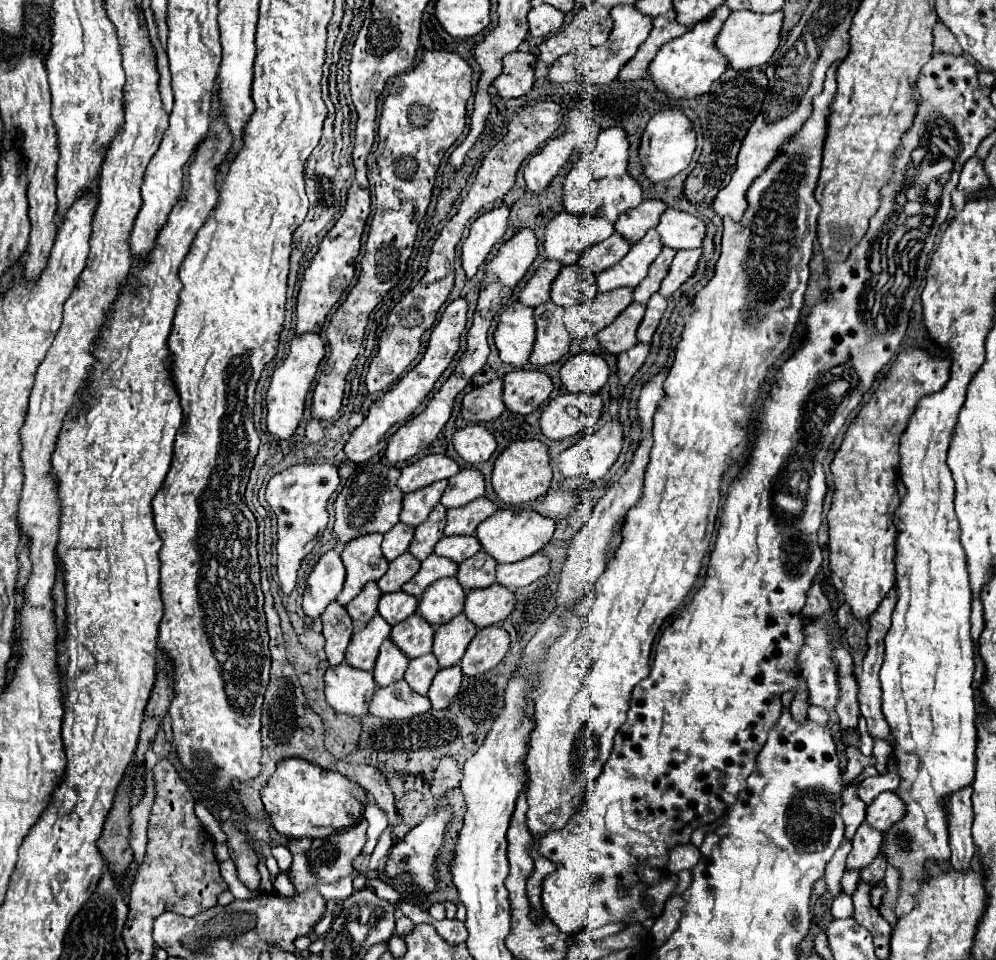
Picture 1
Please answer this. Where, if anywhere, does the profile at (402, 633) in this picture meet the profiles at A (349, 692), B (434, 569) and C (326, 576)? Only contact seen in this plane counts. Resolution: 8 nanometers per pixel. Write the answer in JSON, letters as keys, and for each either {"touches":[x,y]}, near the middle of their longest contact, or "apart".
{"A":"apart","B":"apart","C":"apart"}

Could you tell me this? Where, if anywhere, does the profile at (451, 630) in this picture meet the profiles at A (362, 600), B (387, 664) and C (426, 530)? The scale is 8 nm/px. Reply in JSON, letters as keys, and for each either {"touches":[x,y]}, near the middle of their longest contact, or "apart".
{"A":"apart","B":"apart","C":"apart"}

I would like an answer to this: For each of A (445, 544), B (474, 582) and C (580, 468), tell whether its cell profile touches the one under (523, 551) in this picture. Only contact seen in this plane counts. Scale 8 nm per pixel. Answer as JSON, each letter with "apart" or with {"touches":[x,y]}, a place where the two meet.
{"A":{"touches":[478,540]},"B":{"touches":[489,555]},"C":"apart"}

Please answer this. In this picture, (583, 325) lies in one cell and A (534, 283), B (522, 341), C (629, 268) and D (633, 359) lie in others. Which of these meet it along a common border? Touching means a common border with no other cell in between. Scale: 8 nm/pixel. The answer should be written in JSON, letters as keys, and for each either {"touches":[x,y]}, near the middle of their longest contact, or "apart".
{"A":"apart","B":"apart","C":{"touches":[616,289]},"D":"apart"}

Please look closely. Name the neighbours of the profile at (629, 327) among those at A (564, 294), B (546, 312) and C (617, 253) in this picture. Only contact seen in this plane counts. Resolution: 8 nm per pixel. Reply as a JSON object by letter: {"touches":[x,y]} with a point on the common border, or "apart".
{"A":"apart","B":"apart","C":"apart"}

